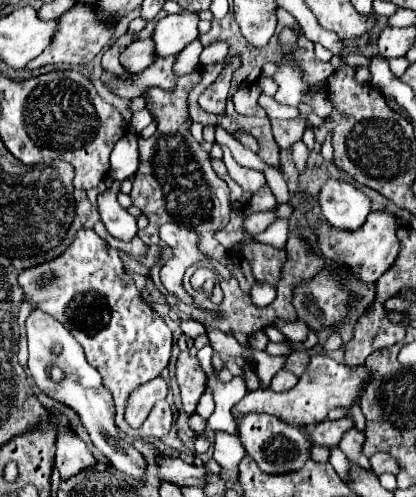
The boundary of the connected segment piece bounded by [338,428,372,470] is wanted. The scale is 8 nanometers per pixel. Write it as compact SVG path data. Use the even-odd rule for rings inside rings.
M350 428L350 430L342 436L338 448L340 448L340 450L348 456L348 460L354 462L356 466L362 466L364 470L372 470L370 460L362 454L362 442L364 442L364 434L362 434L360 430L356 430L356 428Z

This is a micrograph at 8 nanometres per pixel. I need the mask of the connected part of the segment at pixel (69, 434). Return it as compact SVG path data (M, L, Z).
M60 426L56 430L56 468L60 472L60 478L66 480L94 464L96 458L92 456L84 440L78 434L74 434L70 428Z

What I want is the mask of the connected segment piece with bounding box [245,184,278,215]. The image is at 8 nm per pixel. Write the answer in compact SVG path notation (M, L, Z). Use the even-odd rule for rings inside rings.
M266 184L262 189L254 193L248 206L246 206L245 212L247 215L250 215L256 212L271 210L276 208L277 205L274 194L268 184Z

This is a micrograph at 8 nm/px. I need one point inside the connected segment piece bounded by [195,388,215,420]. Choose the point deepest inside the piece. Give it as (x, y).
(205, 407)

